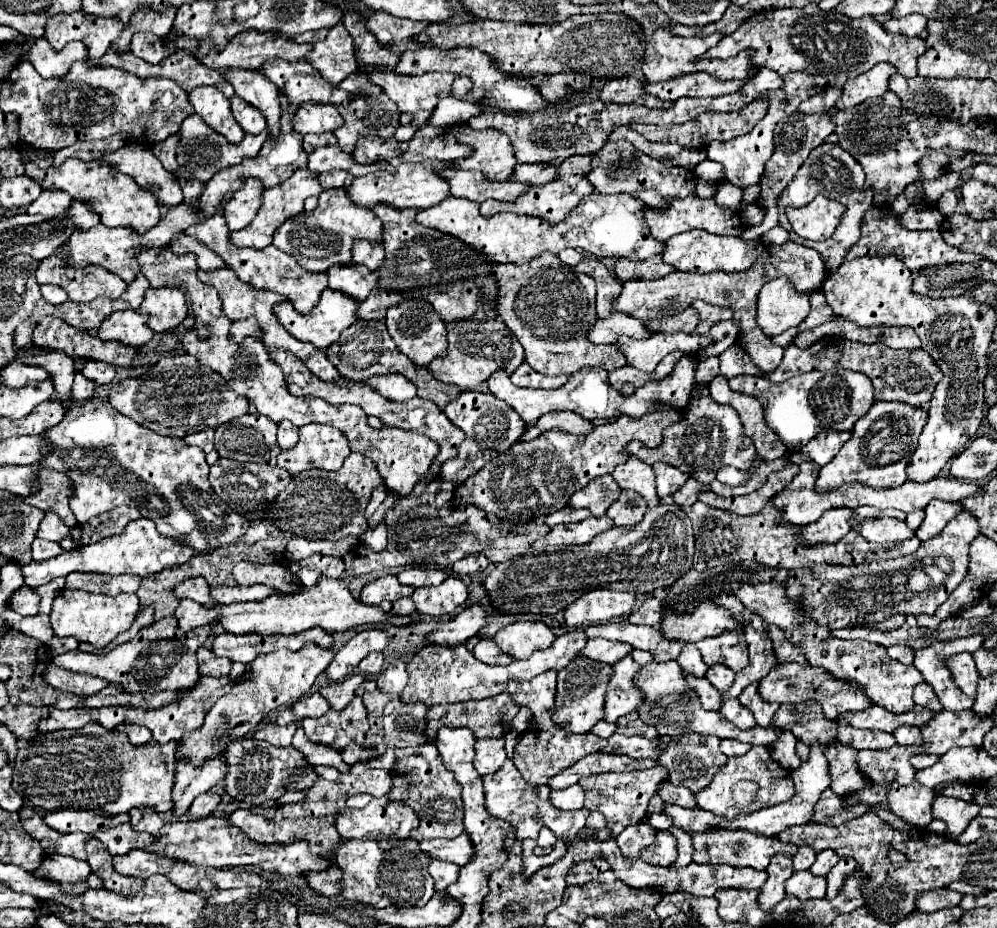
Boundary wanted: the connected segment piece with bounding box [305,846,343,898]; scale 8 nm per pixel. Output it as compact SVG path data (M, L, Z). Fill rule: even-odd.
M335 846L333 850L321 854L325 860L329 860L329 868L327 868L325 872L307 872L307 874L305 874L305 880L307 880L309 888L311 888L313 892L317 892L319 896L331 898L331 896L339 896L339 894L341 894L341 888L339 888L337 884L341 882L341 876L343 876L343 874L341 874L341 870L337 868L337 864L333 864L335 850L337 850L337 846Z

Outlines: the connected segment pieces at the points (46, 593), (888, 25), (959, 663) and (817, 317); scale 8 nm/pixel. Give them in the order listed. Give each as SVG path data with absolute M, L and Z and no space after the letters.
M55 578L55 580L51 580L49 584L35 588L35 592L41 596L39 614L49 614L49 612L51 612L51 604L53 604L53 600L57 598L57 594L63 590L63 586L65 586L65 580L63 580L63 578Z
M909 14L909 16L901 18L901 20L891 18L891 20L887 20L887 22L883 24L883 28L889 30L889 32L893 32L893 34L921 36L921 34L925 32L925 28L927 28L927 18L921 16L921 14Z
M957 654L953 660L949 660L949 672L953 680L957 680L957 688L961 688L969 698L975 698L977 694L977 668L971 654Z
M815 292L815 294L811 296L811 312L809 312L809 316L799 324L799 332L807 330L807 328L821 326L821 324L825 324L825 322L829 322L829 320L833 320L833 318L835 318L835 314L833 314L833 310L829 308L829 304L825 302L823 292Z

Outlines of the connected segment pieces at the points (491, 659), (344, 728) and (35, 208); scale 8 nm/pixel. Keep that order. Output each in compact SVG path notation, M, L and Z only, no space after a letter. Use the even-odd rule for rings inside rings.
M481 638L475 648L473 648L473 656L485 664L501 664L507 666L513 662L513 658L509 658L505 652L501 652L501 648L497 648L497 644L493 644L493 640L489 638Z
M353 698L343 710L329 710L321 718L305 718L303 730L311 742L345 748L349 742L363 744L363 738L369 730L367 712L361 698Z
M47 190L35 202L29 204L27 212L29 214L41 214L41 216L61 216L69 210L71 202L73 202L71 196L65 194L65 192Z

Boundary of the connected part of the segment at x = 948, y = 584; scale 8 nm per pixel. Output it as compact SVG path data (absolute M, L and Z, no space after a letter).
M963 510L945 526L939 536L923 542L919 550L909 556L861 566L817 564L811 570L789 570L785 594L789 594L789 600L797 604L801 602L805 620L813 620L829 628L877 624L895 614L933 616L965 578L969 564L969 544L975 536L979 536L979 524L975 516Z

